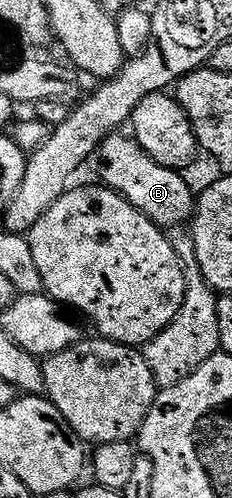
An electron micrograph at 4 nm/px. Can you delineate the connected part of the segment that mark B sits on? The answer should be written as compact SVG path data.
M123 134L106 136L99 146L98 160L101 178L99 180L106 187L124 196L138 212L145 214L145 218L152 220L158 228L175 230L185 225L183 223L186 220L188 223L189 217L195 211L196 193L191 193L190 186L179 177L182 175L176 169L153 162L153 158L149 158L149 154L145 154L145 150L141 150L141 146L133 138L127 137L126 140Z

